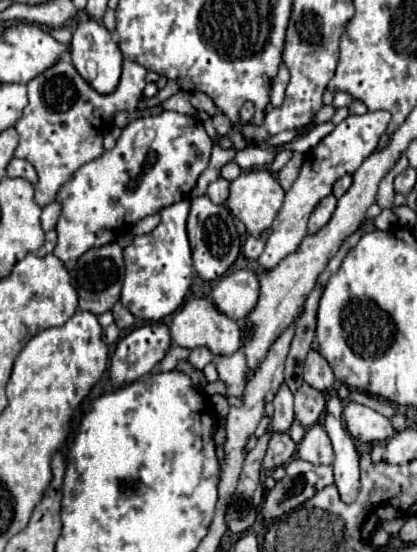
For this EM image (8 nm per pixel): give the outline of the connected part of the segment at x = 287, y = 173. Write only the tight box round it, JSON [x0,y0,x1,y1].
[279,151,303,191]

